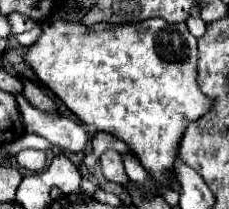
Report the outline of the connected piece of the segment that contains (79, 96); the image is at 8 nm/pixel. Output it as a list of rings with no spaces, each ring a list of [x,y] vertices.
[[[51,20],[43,24],[43,34],[25,50],[25,62],[37,78],[63,100],[63,104],[89,128],[109,132],[121,138],[139,158],[143,168],[163,186],[173,176],[173,160],[181,136],[189,122],[203,116],[211,102],[197,86],[197,38],[187,30],[187,24],[169,24],[169,30],[151,32],[129,24],[91,24]]]

